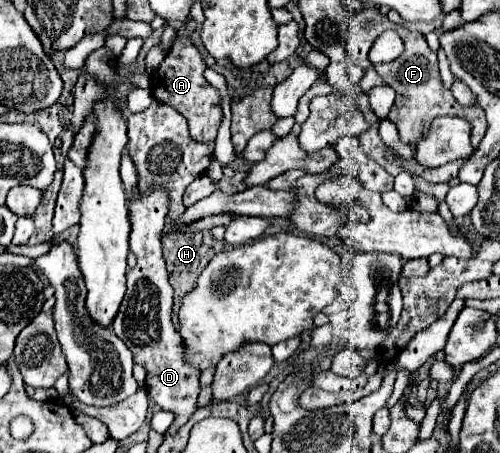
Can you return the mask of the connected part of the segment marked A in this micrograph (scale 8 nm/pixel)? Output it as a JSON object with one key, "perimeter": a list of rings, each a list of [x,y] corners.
{"perimeter":[[[180,36],[174,42],[172,50],[162,60],[160,68],[152,74],[152,96],[156,100],[172,106],[174,110],[178,110],[188,120],[190,136],[196,142],[208,144],[208,142],[216,140],[216,132],[220,128],[222,98],[220,98],[218,90],[204,78],[204,70],[206,70],[206,64],[204,64],[200,52],[196,50],[196,46],[188,38]]]}

